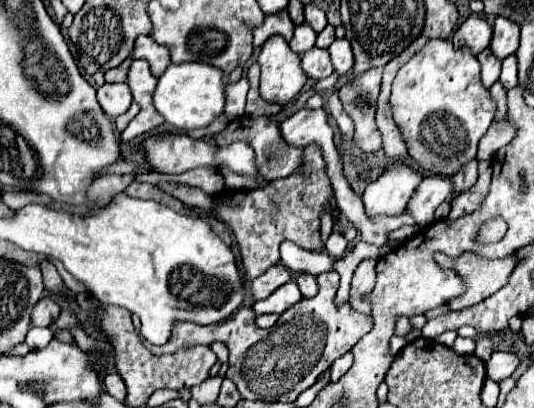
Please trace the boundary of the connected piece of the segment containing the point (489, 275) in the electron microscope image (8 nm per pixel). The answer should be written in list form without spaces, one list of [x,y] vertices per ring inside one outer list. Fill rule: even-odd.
[[[436,253],[434,261],[440,267],[448,267],[456,271],[464,279],[468,289],[456,299],[450,299],[446,303],[452,311],[462,311],[466,307],[480,303],[482,299],[490,297],[500,287],[504,287],[504,283],[508,281],[508,275],[512,273],[512,267],[516,265],[516,255],[510,255],[508,259],[500,259],[500,261],[498,259],[486,261],[472,253],[462,255],[458,259],[452,259],[444,253]]]

